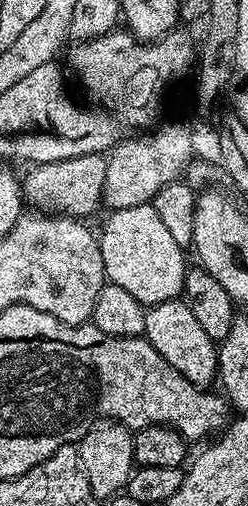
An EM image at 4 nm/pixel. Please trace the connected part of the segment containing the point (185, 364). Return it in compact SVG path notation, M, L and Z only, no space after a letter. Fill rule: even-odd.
M177 298L151 305L146 311L143 337L150 342L150 346L154 346L154 350L158 350L158 354L162 354L162 358L166 358L166 362L170 362L192 384L207 389L211 385L208 383L217 379L220 371L217 341L212 340L206 330L202 330L187 299Z

